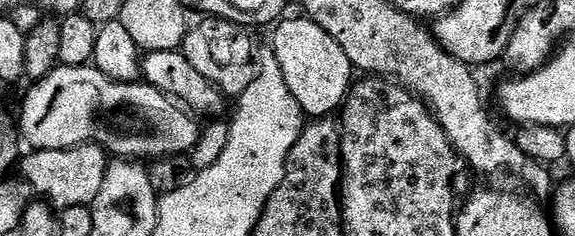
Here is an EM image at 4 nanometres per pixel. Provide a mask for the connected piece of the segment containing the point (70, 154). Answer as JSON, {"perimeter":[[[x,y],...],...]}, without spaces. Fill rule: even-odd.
{"perimeter":[[[88,144],[68,150],[36,150],[22,159],[21,170],[38,197],[56,211],[62,212],[78,206],[90,207],[105,184],[109,155],[102,146]],[[27,158],[27,159],[26,159]]]}

